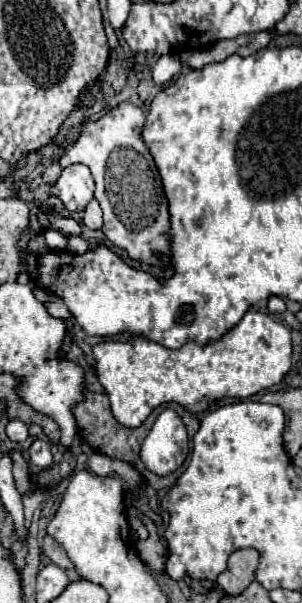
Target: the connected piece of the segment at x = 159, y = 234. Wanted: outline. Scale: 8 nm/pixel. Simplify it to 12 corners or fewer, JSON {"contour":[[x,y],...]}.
{"contour":[[120,102],[60,158],[96,180],[106,240],[148,266],[170,260],[170,212]]}

